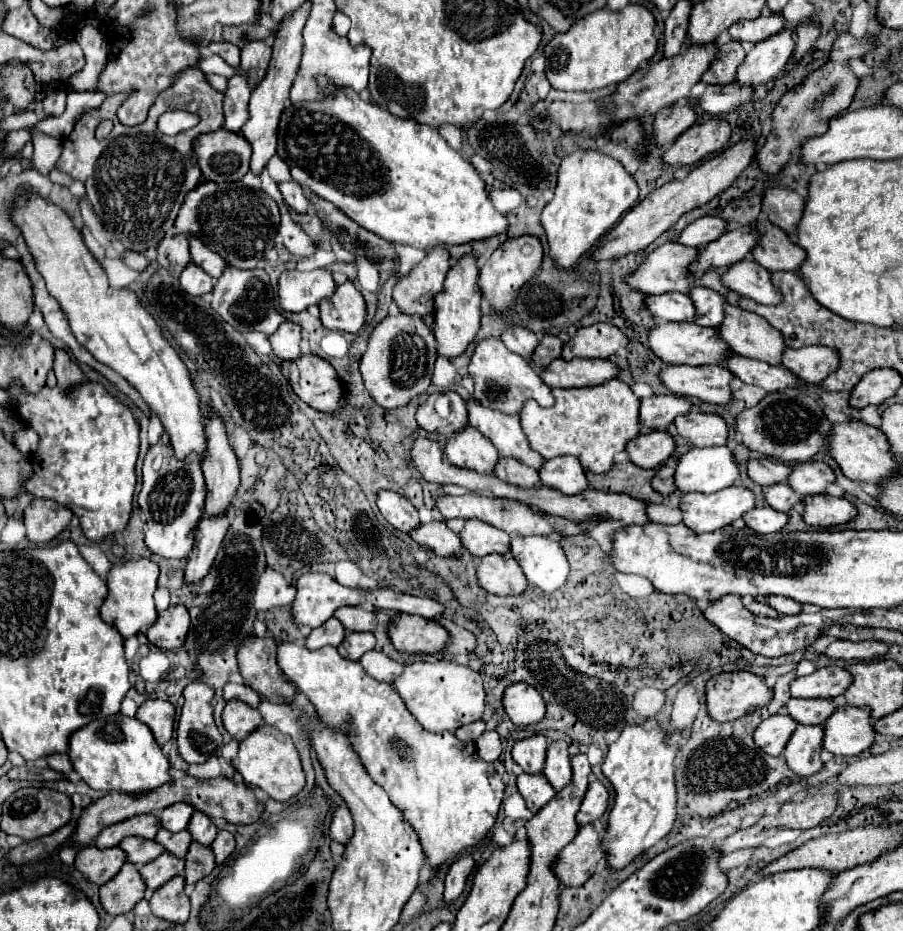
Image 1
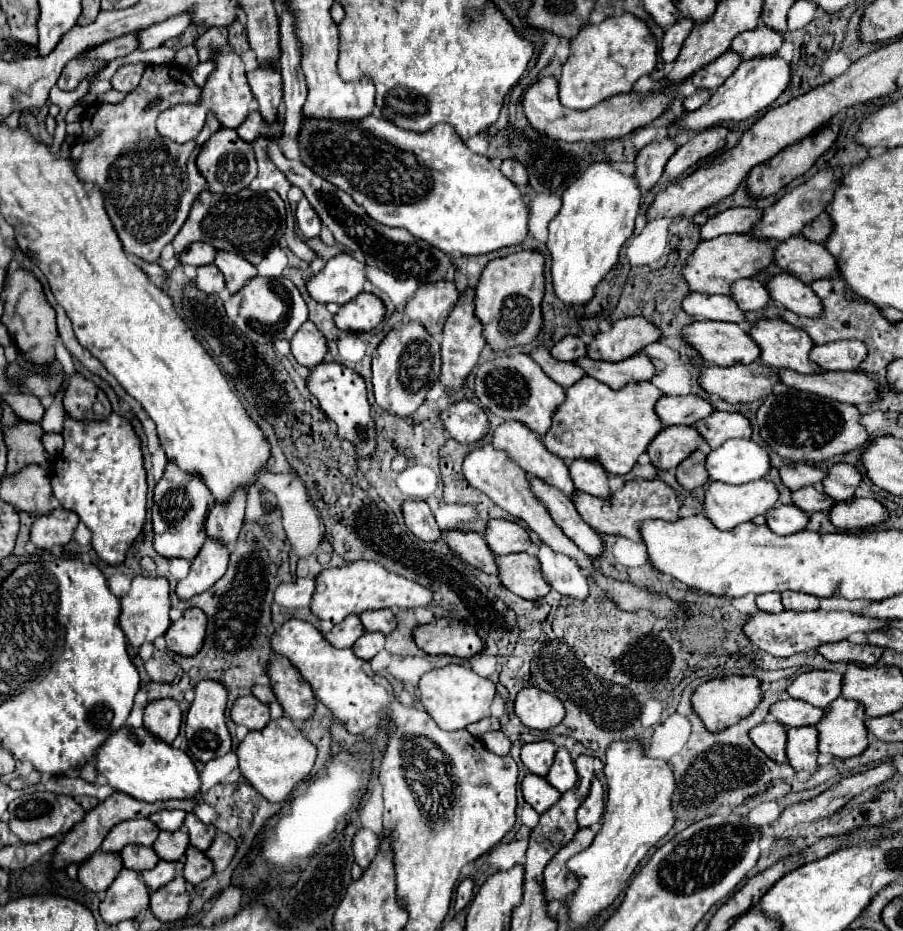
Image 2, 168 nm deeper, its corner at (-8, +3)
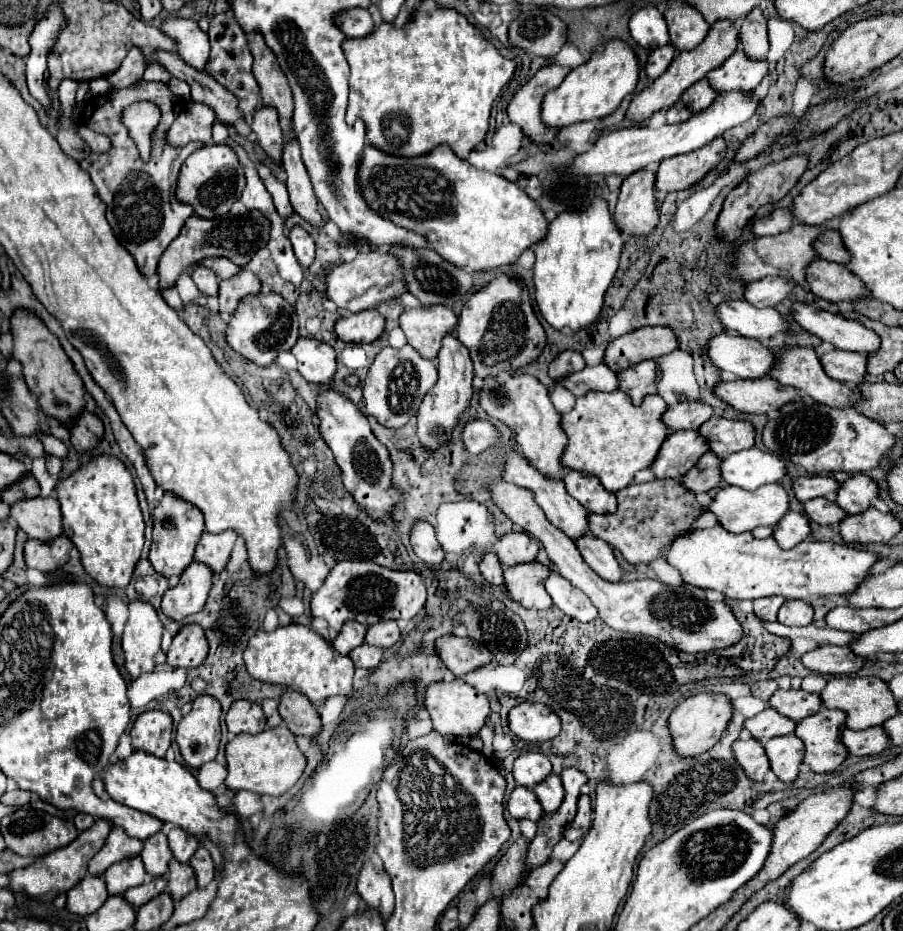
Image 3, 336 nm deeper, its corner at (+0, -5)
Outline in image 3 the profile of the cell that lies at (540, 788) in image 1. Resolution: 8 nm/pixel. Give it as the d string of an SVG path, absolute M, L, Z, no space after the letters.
M516 787L516 789L510 793L506 809L508 809L508 813L510 813L514 819L538 821L538 819L544 815L542 805L538 803L534 791L532 791L532 789L526 789L526 787Z

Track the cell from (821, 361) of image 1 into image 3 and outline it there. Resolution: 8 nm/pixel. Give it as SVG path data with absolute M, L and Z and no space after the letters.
M832 349L824 355L820 355L820 361L824 365L824 371L846 385L860 385L866 377L866 363L868 357L862 353L850 353L850 351L838 351Z

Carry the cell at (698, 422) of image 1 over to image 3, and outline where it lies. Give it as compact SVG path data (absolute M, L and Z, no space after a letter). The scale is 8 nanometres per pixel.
M722 417L708 419L698 431L710 443L710 451L718 457L754 447L756 437L756 431L748 421L732 421Z

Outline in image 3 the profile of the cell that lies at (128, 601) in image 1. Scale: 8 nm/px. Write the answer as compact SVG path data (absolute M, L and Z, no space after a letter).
M132 601L128 609L130 617L122 633L122 649L126 653L128 673L132 679L138 679L142 673L150 673L156 667L154 655L160 651L162 623L150 603Z

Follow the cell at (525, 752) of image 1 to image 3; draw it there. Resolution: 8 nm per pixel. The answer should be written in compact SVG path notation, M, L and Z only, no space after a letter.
M522 753L516 761L514 761L514 779L518 785L532 789L534 785L538 785L540 781L544 781L552 771L552 765L548 761L546 755L542 753Z

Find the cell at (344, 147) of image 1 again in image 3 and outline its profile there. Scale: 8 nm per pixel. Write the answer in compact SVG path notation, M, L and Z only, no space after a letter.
M368 145L358 181L370 209L424 235L438 255L470 273L514 265L524 249L534 247L548 231L542 209L520 185L478 171L444 145L416 159L392 157Z

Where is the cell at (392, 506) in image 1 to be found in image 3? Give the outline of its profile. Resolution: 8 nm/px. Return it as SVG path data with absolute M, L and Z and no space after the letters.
M418 521L412 529L412 539L410 539L414 553L426 563L426 565L440 565L444 561L444 551L436 539L434 527L430 523Z

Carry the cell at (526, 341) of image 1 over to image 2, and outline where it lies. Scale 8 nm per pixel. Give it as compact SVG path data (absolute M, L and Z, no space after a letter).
M536 347L536 349L530 353L530 357L542 367L542 371L544 371L550 379L554 379L554 381L556 381L558 385L562 385L564 389L570 387L570 385L574 385L578 379L584 377L584 371L582 371L578 365L556 361L546 347Z

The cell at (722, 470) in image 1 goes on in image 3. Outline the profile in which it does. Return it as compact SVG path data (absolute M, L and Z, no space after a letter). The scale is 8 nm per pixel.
M756 447L732 453L722 461L724 481L748 491L778 483L784 475L786 463L776 453L766 453Z

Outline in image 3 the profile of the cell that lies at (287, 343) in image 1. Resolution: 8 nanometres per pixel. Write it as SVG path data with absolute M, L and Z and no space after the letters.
M298 339L292 347L292 355L298 359L298 371L310 383L326 385L336 373L336 351L316 339Z

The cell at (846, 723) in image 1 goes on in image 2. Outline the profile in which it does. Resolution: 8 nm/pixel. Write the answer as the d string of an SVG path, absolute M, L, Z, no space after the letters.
M838 697L824 709L824 717L816 723L816 729L820 733L820 753L848 759L864 753L868 747L866 707L858 701Z

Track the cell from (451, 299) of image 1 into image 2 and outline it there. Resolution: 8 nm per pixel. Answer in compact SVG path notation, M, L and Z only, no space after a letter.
M468 287L460 297L458 297L458 305L454 305L454 309L450 311L450 317L444 323L444 333L442 333L442 375L440 381L448 387L448 389L460 389L466 381L466 377L470 375L470 371L474 369L474 365L478 363L480 351L486 345L486 339L482 335L482 323L478 321L478 317L474 315L474 289Z

